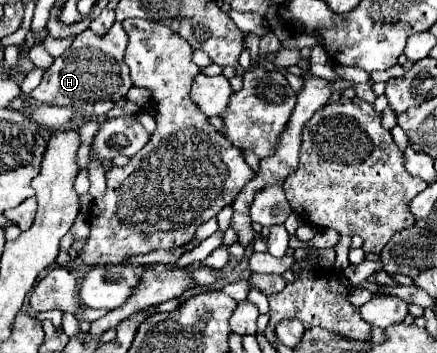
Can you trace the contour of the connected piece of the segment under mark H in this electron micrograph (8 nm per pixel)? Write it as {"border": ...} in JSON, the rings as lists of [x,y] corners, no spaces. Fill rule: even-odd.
{"border":[[[114,22],[104,36],[98,36],[92,30],[84,30],[76,38],[100,38],[98,54],[94,56],[94,46],[90,42],[76,40],[62,56],[54,58],[54,64],[44,72],[40,86],[34,88],[30,96],[50,106],[70,106],[74,108],[74,118],[90,120],[94,102],[100,100],[118,102],[132,88],[128,66],[124,64],[124,48],[128,44],[128,36],[124,34],[122,26]]]}

